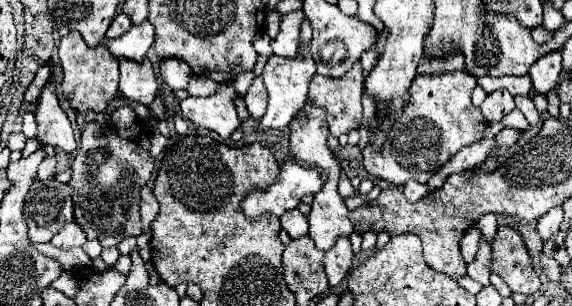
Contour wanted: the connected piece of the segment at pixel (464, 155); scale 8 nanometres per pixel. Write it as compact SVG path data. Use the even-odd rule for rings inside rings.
M494 137L492 139L482 139L478 143L472 143L470 147L464 147L460 153L456 153L456 157L452 157L452 161L448 161L438 173L434 173L428 179L428 189L440 189L444 185L444 181L452 175L452 173L462 173L466 169L472 169L474 165L480 165L488 159L488 155L494 151Z

